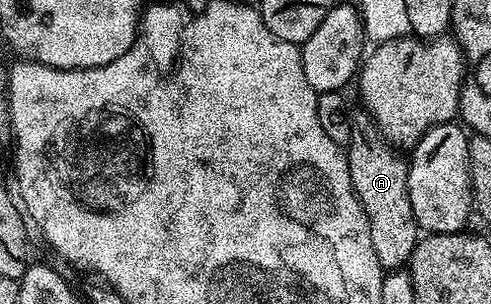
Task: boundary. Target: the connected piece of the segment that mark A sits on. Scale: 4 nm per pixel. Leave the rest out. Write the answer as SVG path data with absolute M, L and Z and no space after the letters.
M374 126L357 127L352 133L352 141L346 146L350 182L358 202L364 207L370 222L370 242L374 242L374 254L385 270L400 270L412 257L416 241L422 232L416 226L414 210L410 206L408 193L408 165Z

